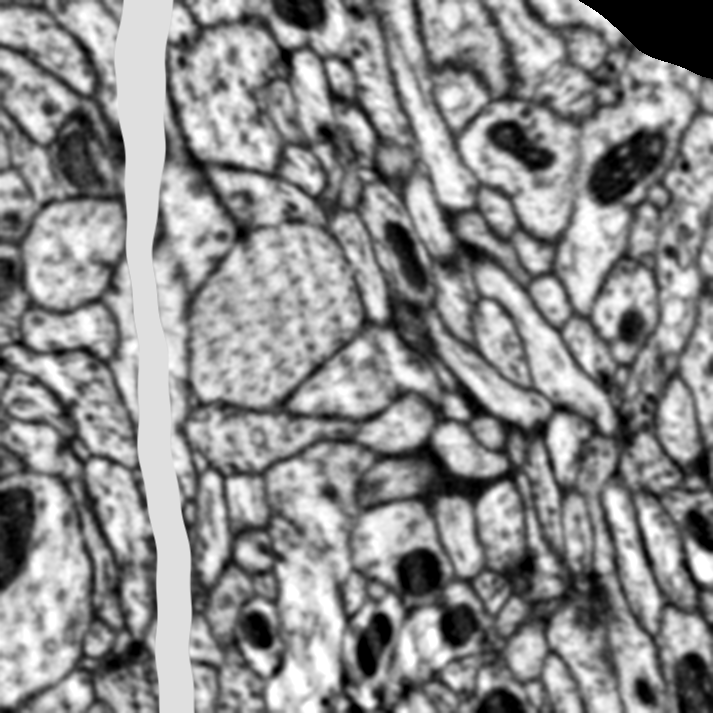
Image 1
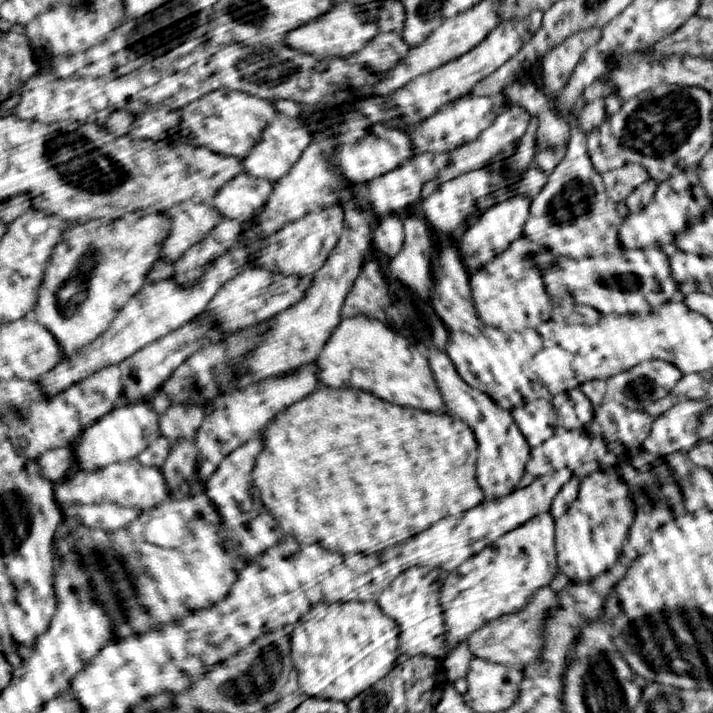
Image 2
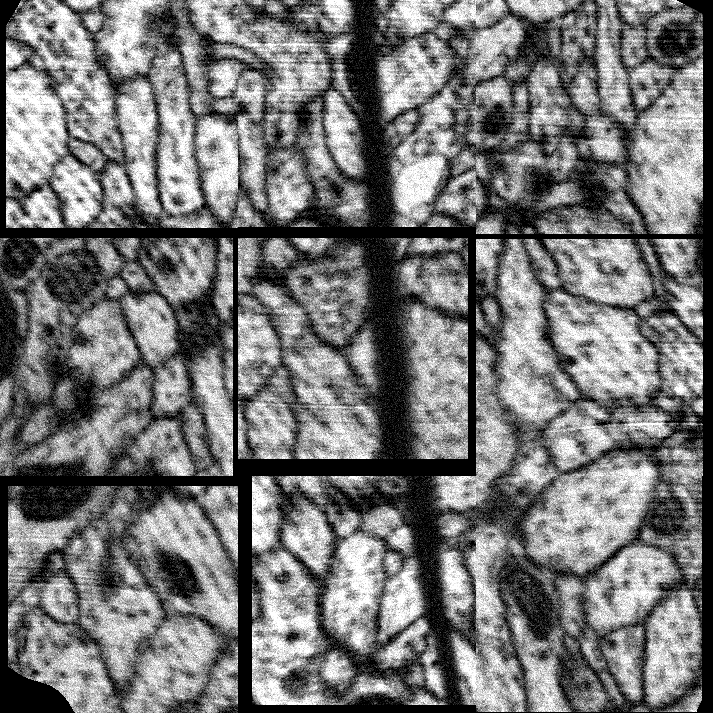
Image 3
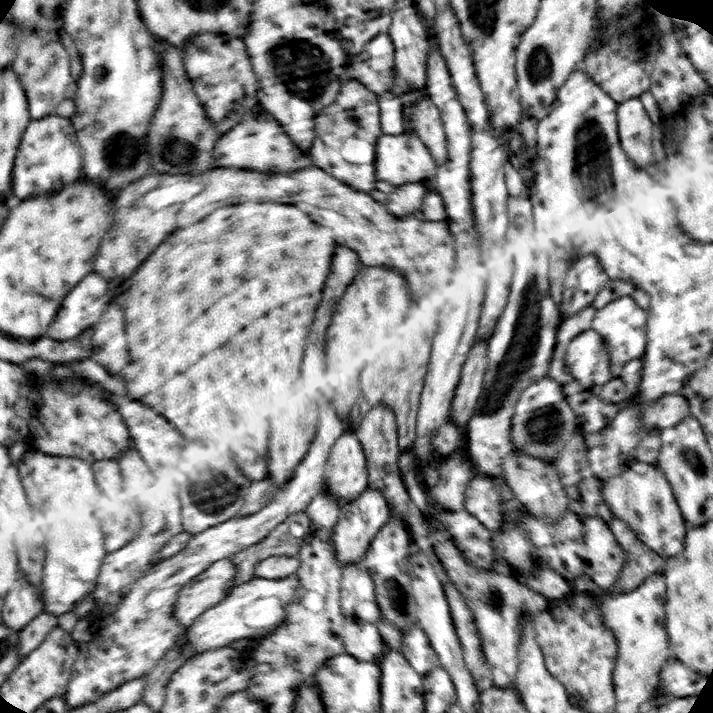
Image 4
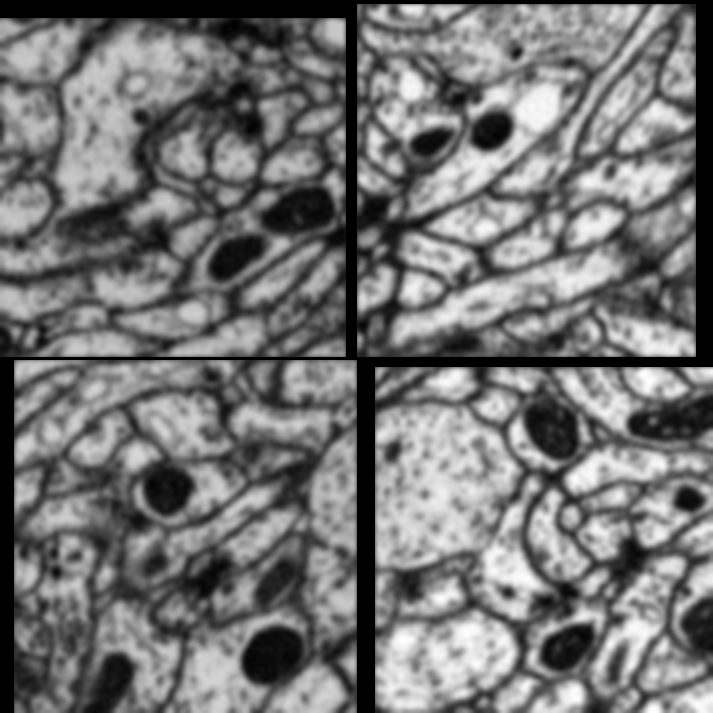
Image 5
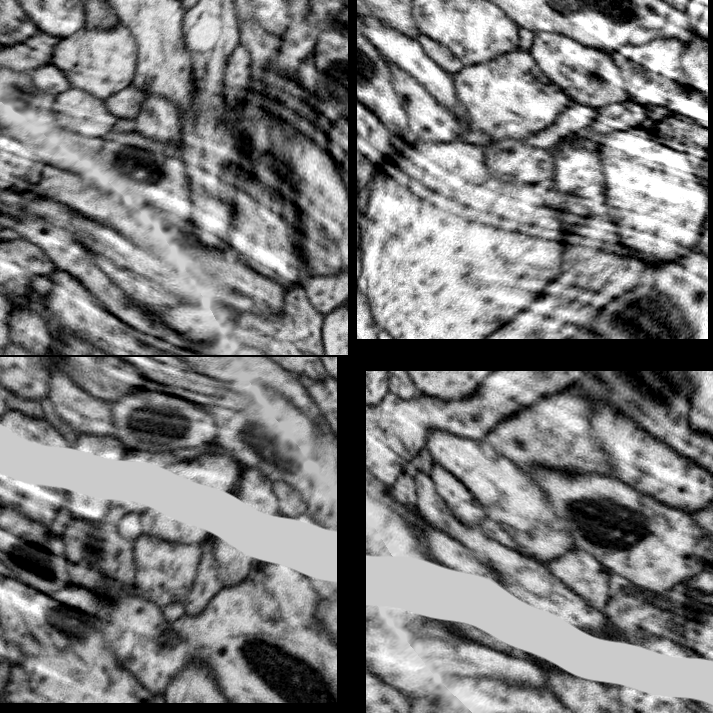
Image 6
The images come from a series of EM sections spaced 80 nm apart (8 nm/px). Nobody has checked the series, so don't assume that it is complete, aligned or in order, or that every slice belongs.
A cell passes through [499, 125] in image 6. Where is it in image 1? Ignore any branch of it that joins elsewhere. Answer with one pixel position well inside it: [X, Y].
[78, 376]

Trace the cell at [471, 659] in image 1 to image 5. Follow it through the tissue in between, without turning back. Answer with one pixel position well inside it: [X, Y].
[656, 123]

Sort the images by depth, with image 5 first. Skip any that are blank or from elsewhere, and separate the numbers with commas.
5, 4, 6, 3, 2, 1

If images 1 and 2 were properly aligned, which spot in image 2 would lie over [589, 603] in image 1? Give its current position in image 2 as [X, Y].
[531, 85]

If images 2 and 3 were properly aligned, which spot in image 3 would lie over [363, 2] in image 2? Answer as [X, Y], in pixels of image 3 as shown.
[63, 166]

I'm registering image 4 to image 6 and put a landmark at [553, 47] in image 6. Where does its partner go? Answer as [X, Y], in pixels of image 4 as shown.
[0, 425]

